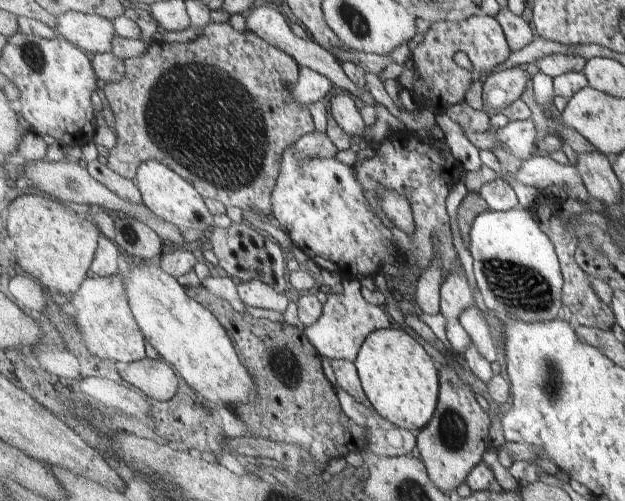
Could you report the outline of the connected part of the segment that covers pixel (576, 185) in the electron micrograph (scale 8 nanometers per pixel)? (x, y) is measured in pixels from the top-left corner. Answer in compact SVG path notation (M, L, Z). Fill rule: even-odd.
M534 154L523 162L516 173L503 170L501 178L507 183L518 181L523 185L536 187L537 190L555 189L564 196L577 198L583 202L591 200L590 193L587 191L576 166L564 166L548 156L540 157Z

